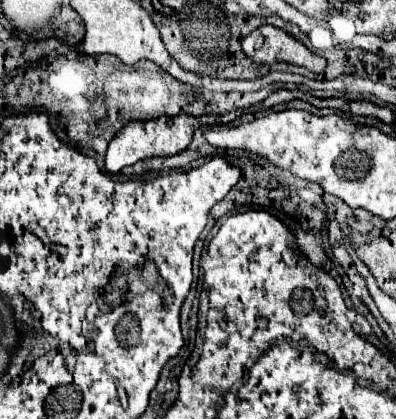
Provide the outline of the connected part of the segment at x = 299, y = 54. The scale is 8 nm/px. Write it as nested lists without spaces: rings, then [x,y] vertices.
[[[260,26],[250,32],[242,40],[242,50],[256,64],[288,62],[304,66],[314,74],[322,74],[326,68],[322,56],[312,54],[302,42],[274,26]]]

